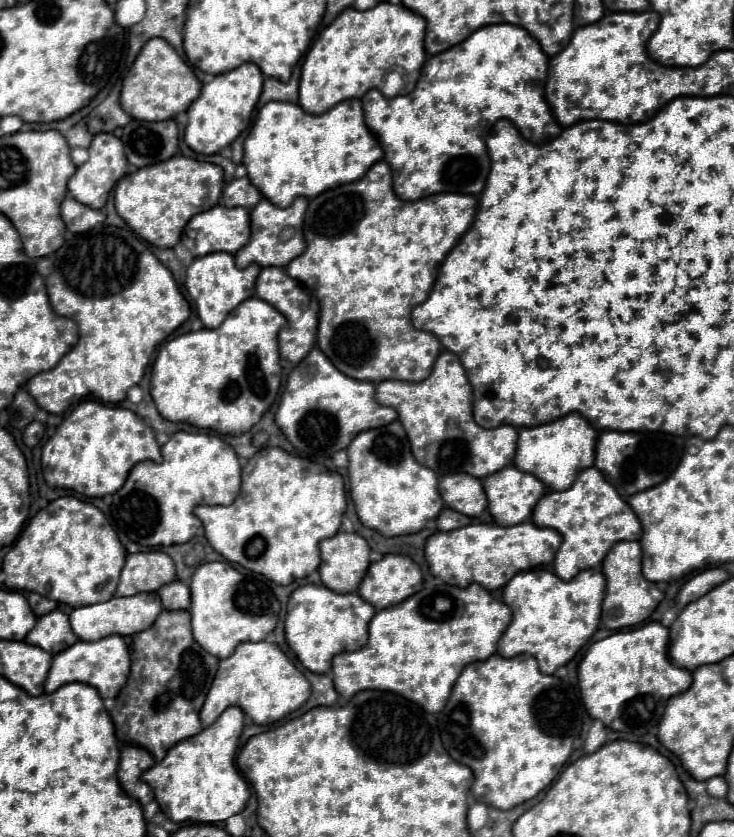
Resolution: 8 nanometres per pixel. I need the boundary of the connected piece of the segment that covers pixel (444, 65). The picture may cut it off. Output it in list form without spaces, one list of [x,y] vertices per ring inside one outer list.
[[[494,24],[494,26],[484,26],[480,30],[476,30],[470,38],[466,38],[462,44],[456,44],[452,48],[448,48],[446,52],[440,52],[436,56],[430,56],[424,62],[422,74],[418,78],[416,88],[408,94],[408,96],[396,96],[396,98],[384,98],[380,94],[380,90],[370,90],[366,92],[366,96],[362,98],[362,106],[364,106],[364,116],[366,116],[366,126],[374,132],[374,136],[378,136],[378,142],[384,148],[384,160],[390,164],[392,168],[392,176],[394,176],[394,192],[398,198],[402,200],[420,200],[438,192],[460,192],[460,194],[472,194],[472,196],[480,196],[480,192],[484,190],[488,172],[490,172],[490,164],[488,164],[488,152],[486,152],[486,134],[488,130],[494,126],[496,120],[510,120],[516,124],[516,128],[522,132],[522,136],[526,136],[526,140],[534,142],[534,144],[546,144],[546,140],[550,140],[550,132],[552,136],[558,136],[562,132],[562,126],[554,120],[554,116],[550,114],[550,108],[546,104],[544,98],[544,82],[546,82],[546,74],[548,74],[548,56],[542,52],[540,44],[520,26],[512,26],[512,24]]]

